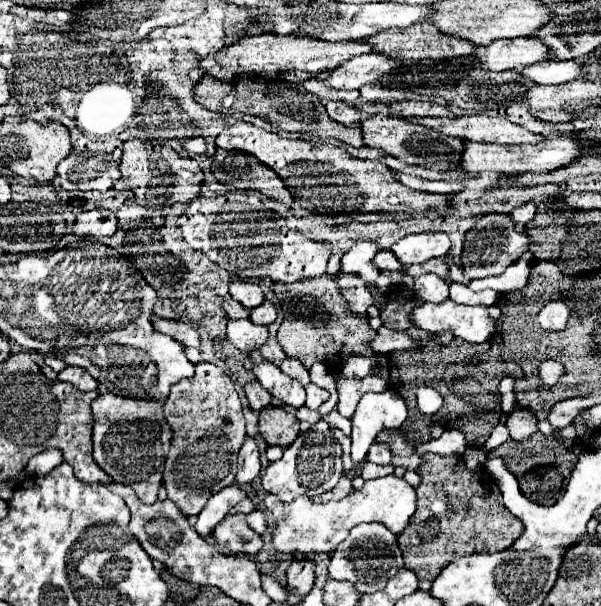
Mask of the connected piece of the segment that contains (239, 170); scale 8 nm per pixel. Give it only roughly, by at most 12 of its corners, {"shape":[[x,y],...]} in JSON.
{"shape":[[217,149],[213,173],[287,205],[281,177],[249,153]]}

